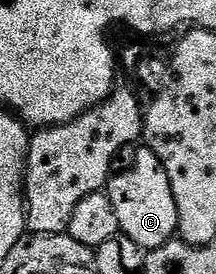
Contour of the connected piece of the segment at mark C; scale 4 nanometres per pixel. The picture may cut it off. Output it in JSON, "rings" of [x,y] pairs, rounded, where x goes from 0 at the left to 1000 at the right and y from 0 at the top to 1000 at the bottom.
{"rings":[[[648,544],[616,573],[611,599],[579,624],[551,624],[505,650],[491,708],[546,788],[556,854],[602,865],[602,880],[620,880],[620,894],[676,923],[801,883],[833,836],[824,748],[806,748],[806,690],[787,690],[787,646],[769,646],[750,588],[731,588],[704,551]]]}

